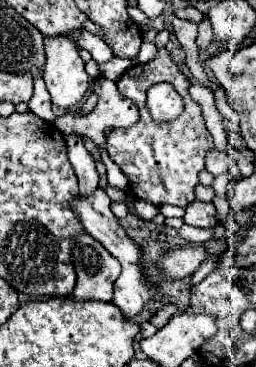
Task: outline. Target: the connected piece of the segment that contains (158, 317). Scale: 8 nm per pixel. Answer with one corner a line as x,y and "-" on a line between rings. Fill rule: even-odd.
166,304
162,310
158,310
158,312
150,318
150,324
154,324
156,328
162,328
162,326
166,326
166,322
168,322
174,314
178,314
178,308
172,306
172,304

